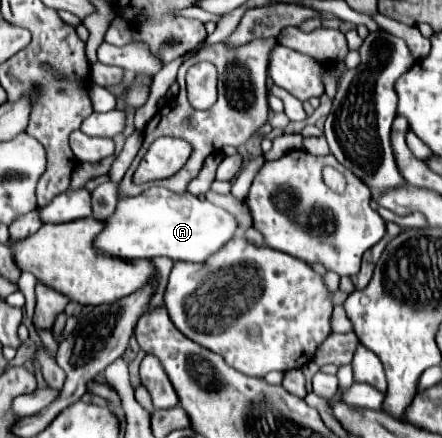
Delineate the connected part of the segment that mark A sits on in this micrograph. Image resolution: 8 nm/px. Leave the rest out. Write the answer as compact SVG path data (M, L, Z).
M151 187L137 197L119 201L115 213L105 221L105 227L95 247L127 261L169 257L173 261L203 263L239 233L239 223L229 211L189 191L173 193L165 187Z

